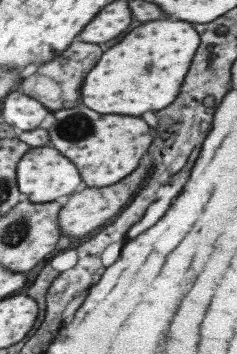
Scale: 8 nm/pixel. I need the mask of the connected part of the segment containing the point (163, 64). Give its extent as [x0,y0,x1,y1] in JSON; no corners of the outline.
[82,20,200,116]

